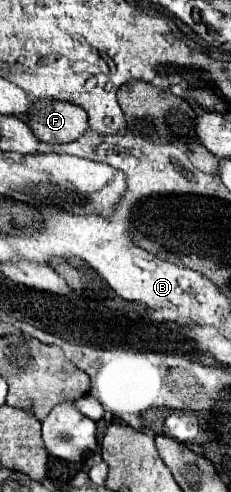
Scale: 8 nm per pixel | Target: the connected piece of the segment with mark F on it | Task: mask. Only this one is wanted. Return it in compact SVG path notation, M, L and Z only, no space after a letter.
M31 97L31 107L29 107L25 117L21 115L21 119L27 121L29 129L43 143L51 143L51 145L71 143L71 141L79 139L85 133L85 129L87 129L87 113L79 105L73 105L69 101L57 101L57 99L37 99L37 97Z

